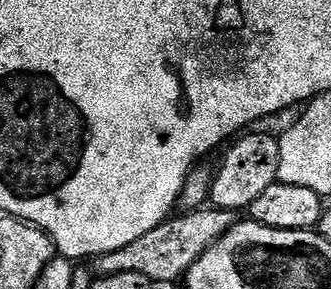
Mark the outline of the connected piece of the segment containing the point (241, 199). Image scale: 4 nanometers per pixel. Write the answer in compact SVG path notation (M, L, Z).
M250 131L239 136L225 150L225 152L227 151L226 158L223 159L218 173L216 169L213 174L210 183L210 201L217 208L227 211L249 210L250 205L256 203L256 199L260 199L260 194L268 191L268 187L272 187L278 181L278 172L280 171L279 138L273 137L270 133L254 132Z

